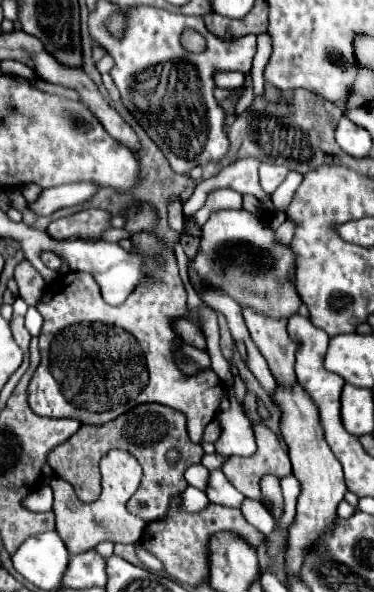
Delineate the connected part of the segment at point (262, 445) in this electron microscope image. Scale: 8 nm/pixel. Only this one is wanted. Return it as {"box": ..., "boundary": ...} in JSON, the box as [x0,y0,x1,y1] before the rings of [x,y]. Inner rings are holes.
{"box":[223,422,291,508],"boundary":[[[255,422],[252,427],[257,436],[257,452],[251,458],[229,458],[223,466],[223,474],[243,496],[257,500],[269,508],[269,504],[261,500],[261,476],[289,476],[291,462],[287,452],[281,448],[275,432],[271,432],[263,422]]]}

